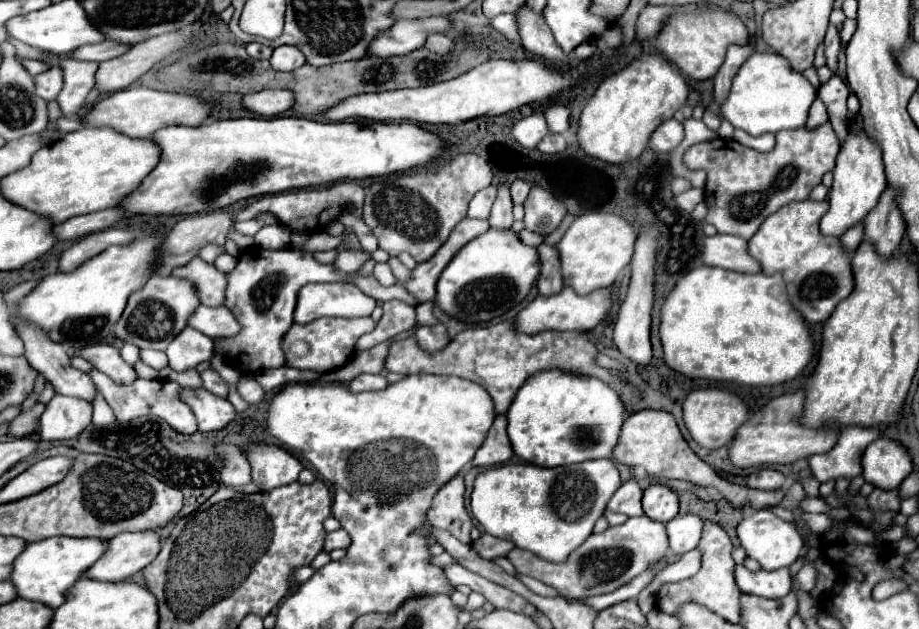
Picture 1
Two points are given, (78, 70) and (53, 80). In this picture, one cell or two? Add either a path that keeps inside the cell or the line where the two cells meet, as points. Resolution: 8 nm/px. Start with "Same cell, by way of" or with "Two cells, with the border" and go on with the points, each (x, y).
Two cells, with the border (56, 101), (64, 85), (63, 70), (59, 65)

